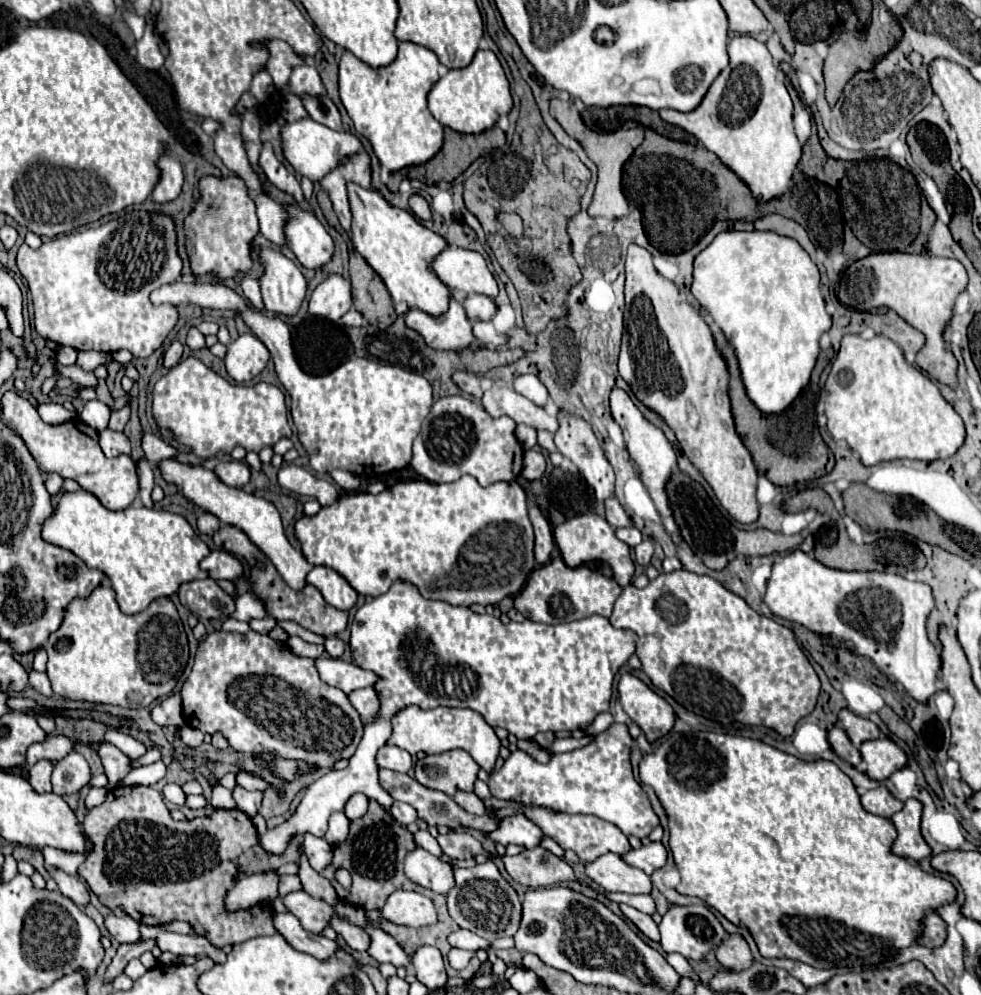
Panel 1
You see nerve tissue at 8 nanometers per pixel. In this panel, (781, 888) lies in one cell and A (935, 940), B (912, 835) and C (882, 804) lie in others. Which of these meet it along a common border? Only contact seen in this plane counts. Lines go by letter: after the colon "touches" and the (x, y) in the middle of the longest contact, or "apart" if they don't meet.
A: touches (923, 924)
B: touches (893, 842)
C: touches (868, 810)

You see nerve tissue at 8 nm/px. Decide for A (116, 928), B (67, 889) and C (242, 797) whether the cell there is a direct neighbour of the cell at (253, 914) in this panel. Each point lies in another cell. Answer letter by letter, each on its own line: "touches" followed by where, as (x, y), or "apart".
A: touches (132, 918)
B: touches (83, 880)
C: touches (243, 812)

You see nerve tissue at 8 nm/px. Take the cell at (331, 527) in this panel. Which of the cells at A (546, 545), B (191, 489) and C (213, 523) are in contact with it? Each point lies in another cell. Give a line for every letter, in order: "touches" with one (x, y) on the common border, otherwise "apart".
A: touches (533, 535)
B: touches (305, 558)
C: apart

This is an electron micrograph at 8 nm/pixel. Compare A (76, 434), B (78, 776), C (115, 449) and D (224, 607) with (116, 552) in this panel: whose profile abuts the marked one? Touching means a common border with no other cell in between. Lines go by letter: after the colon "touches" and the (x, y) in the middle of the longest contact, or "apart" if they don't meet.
A: touches (102, 504)
B: apart
C: apart
D: touches (189, 582)

